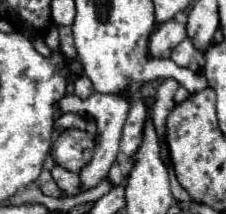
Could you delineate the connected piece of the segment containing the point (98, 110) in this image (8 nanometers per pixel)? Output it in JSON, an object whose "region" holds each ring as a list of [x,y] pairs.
{"region":[[[64,94],[64,96],[60,98],[60,102],[58,102],[58,108],[60,108],[60,110],[84,110],[84,112],[88,112],[90,116],[94,116],[94,120],[96,120],[96,124],[98,124],[94,156],[92,156],[92,160],[88,162],[88,166],[84,166],[84,168],[78,172],[80,184],[82,184],[80,188],[82,188],[82,192],[86,192],[86,190],[98,186],[98,184],[106,178],[106,174],[108,174],[112,162],[116,160],[118,142],[120,142],[120,134],[122,134],[124,120],[126,120],[128,110],[130,110],[130,102],[128,102],[126,98],[112,96],[112,94],[92,94],[92,96],[86,98],[86,100],[78,98],[76,94]]]}

